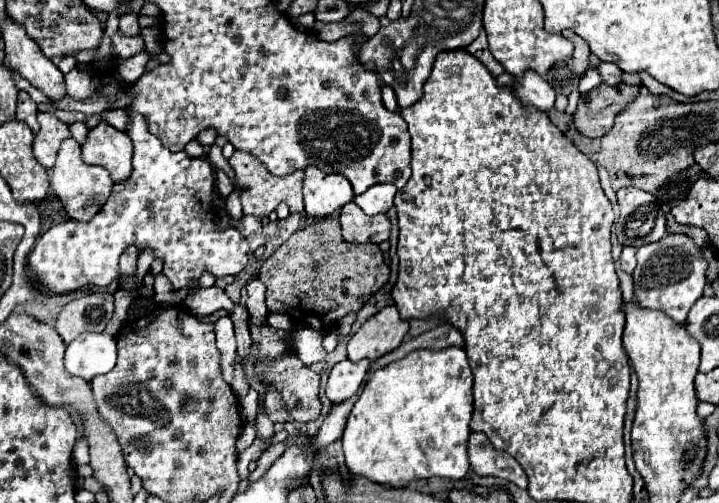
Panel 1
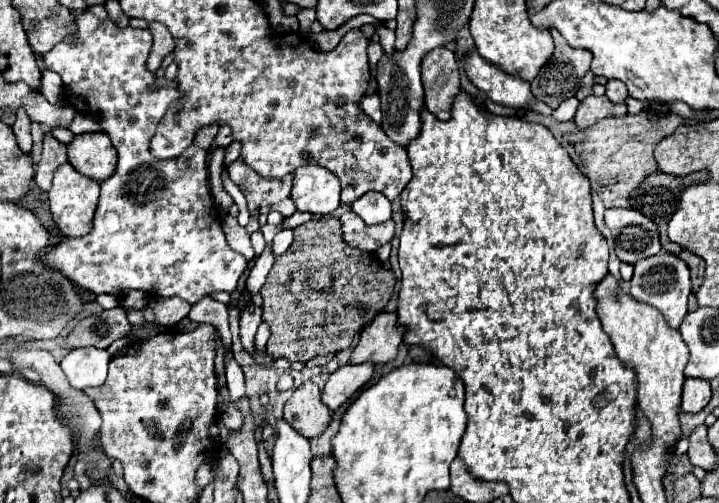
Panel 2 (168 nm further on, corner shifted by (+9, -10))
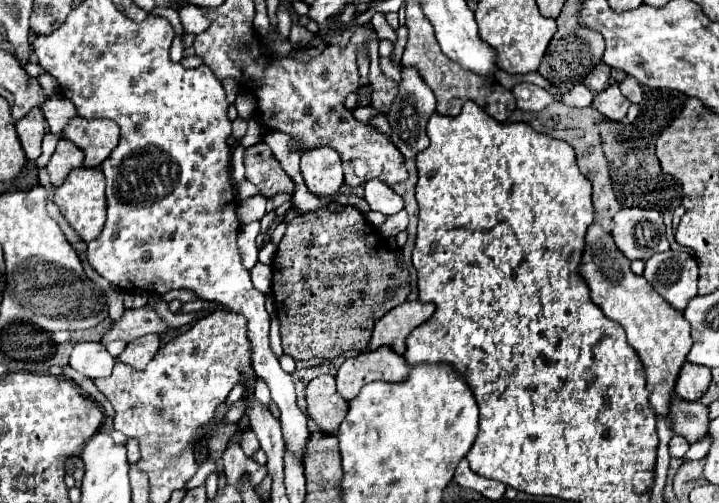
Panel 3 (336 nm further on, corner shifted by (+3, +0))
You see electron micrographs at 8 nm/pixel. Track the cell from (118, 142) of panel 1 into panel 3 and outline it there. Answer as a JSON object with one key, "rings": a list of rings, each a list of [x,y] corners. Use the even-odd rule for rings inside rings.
{"rings":[[[76,116],[62,130],[62,138],[70,140],[84,152],[86,168],[100,166],[116,148],[118,136],[120,136],[120,128],[106,118],[86,120]]]}

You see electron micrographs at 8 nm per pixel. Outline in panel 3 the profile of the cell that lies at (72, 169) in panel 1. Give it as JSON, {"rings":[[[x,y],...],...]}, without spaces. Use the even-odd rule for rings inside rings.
{"rings":[[[76,168],[66,178],[66,184],[56,188],[54,204],[64,214],[66,222],[82,236],[84,242],[94,240],[106,222],[106,196],[104,196],[104,176],[100,168]]]}

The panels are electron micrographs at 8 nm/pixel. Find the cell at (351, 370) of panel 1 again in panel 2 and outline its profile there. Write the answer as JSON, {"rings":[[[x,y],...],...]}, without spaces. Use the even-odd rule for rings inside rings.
{"rings":[[[346,364],[330,374],[324,392],[322,402],[334,412],[338,410],[358,388],[362,388],[370,378],[374,376],[374,364]]]}

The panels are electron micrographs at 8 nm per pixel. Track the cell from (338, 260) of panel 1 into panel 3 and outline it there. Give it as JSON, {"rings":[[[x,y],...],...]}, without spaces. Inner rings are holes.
{"rings":[[[352,206],[340,212],[320,208],[296,216],[278,244],[272,262],[272,296],[276,302],[276,314],[280,320],[284,354],[298,360],[322,358],[334,360],[348,350],[364,352],[368,348],[374,324],[392,308],[406,302],[410,294],[410,272],[404,258],[376,234],[374,226],[364,214]]]}

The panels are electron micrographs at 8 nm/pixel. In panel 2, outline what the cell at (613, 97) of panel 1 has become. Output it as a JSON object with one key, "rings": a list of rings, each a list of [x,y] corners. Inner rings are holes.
{"rings":[[[588,96],[580,102],[574,122],[578,128],[590,128],[604,118],[624,116],[626,110],[628,110],[626,104],[614,104],[606,96]]]}

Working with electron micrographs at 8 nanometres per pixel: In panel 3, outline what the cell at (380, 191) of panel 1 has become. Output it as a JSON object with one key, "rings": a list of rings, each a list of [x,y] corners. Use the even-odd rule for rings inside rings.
{"rings":[[[380,180],[366,182],[364,190],[366,190],[364,198],[366,198],[366,202],[370,204],[372,210],[378,210],[378,212],[382,212],[386,216],[392,216],[392,214],[396,214],[396,212],[400,212],[404,208],[402,198],[390,186],[386,186]]]}

